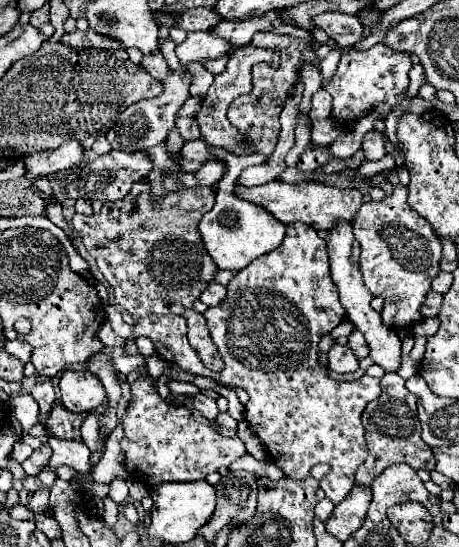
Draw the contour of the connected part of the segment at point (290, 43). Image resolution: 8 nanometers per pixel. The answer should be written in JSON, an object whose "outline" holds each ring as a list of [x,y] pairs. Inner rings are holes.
{"outline":[[[258,32],[252,40],[252,44],[256,46],[262,46],[262,48],[278,48],[280,50],[280,56],[282,56],[282,62],[278,68],[272,68],[268,64],[256,64],[252,68],[252,82],[254,82],[254,88],[250,94],[246,96],[240,96],[232,102],[230,110],[228,110],[228,118],[230,122],[244,134],[248,136],[248,140],[254,144],[256,152],[258,154],[264,154],[264,156],[270,156],[276,148],[276,142],[278,142],[278,134],[280,134],[280,110],[286,102],[286,98],[290,96],[290,90],[292,86],[296,84],[296,74],[298,74],[298,64],[302,62],[302,50],[312,50],[304,40],[298,40],[298,38],[292,38],[292,36],[278,36],[278,34],[268,34],[268,32]]]}

